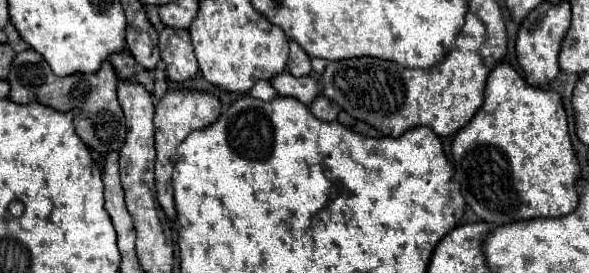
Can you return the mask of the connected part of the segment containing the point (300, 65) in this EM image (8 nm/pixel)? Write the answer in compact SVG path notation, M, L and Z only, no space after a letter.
M290 41L290 57L288 57L288 71L294 75L294 77L302 77L302 75L308 75L312 69L310 69L310 57L306 55L306 51L302 51L302 47L294 41Z

